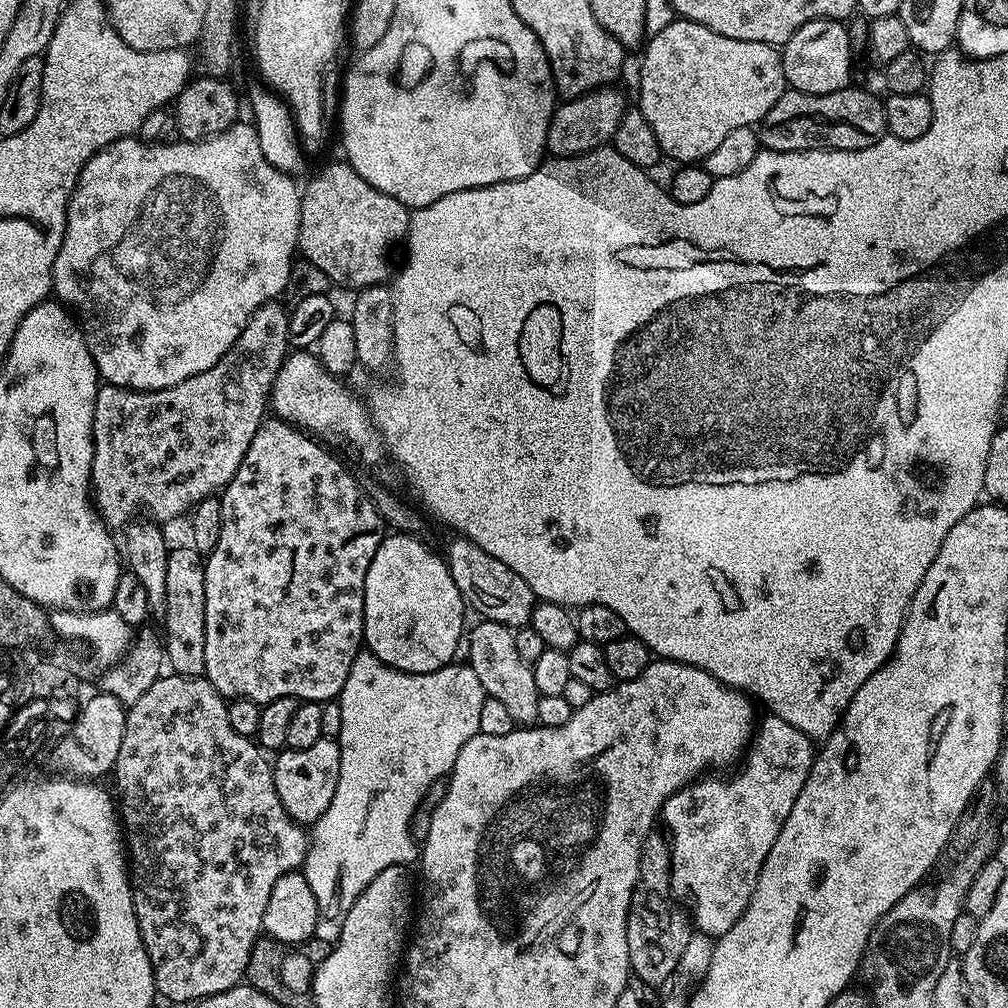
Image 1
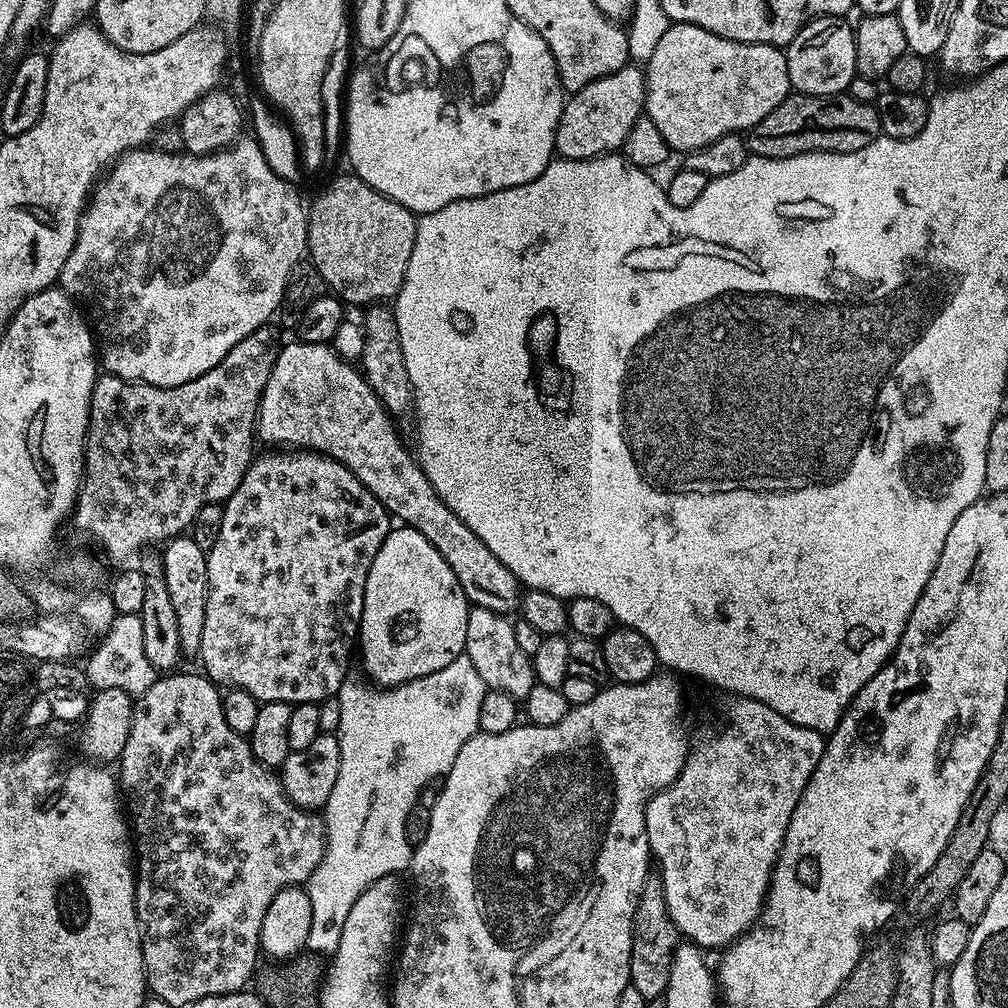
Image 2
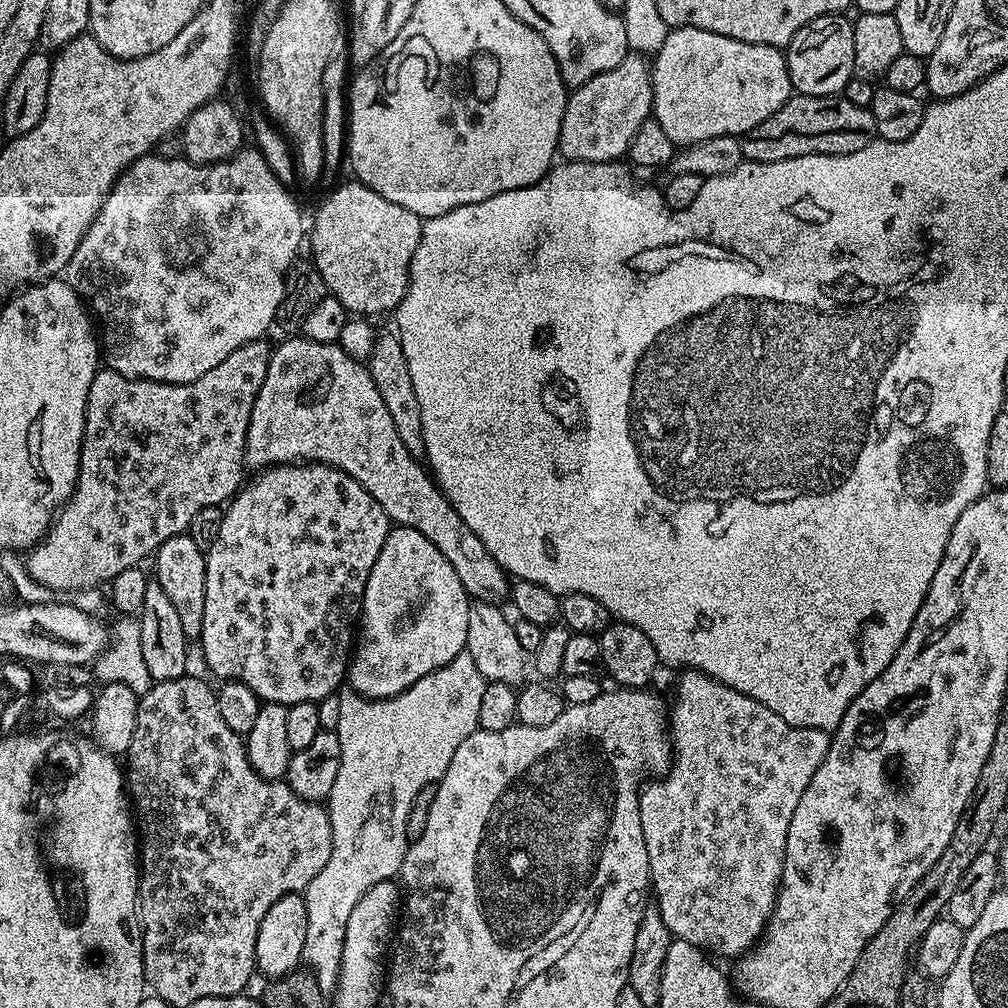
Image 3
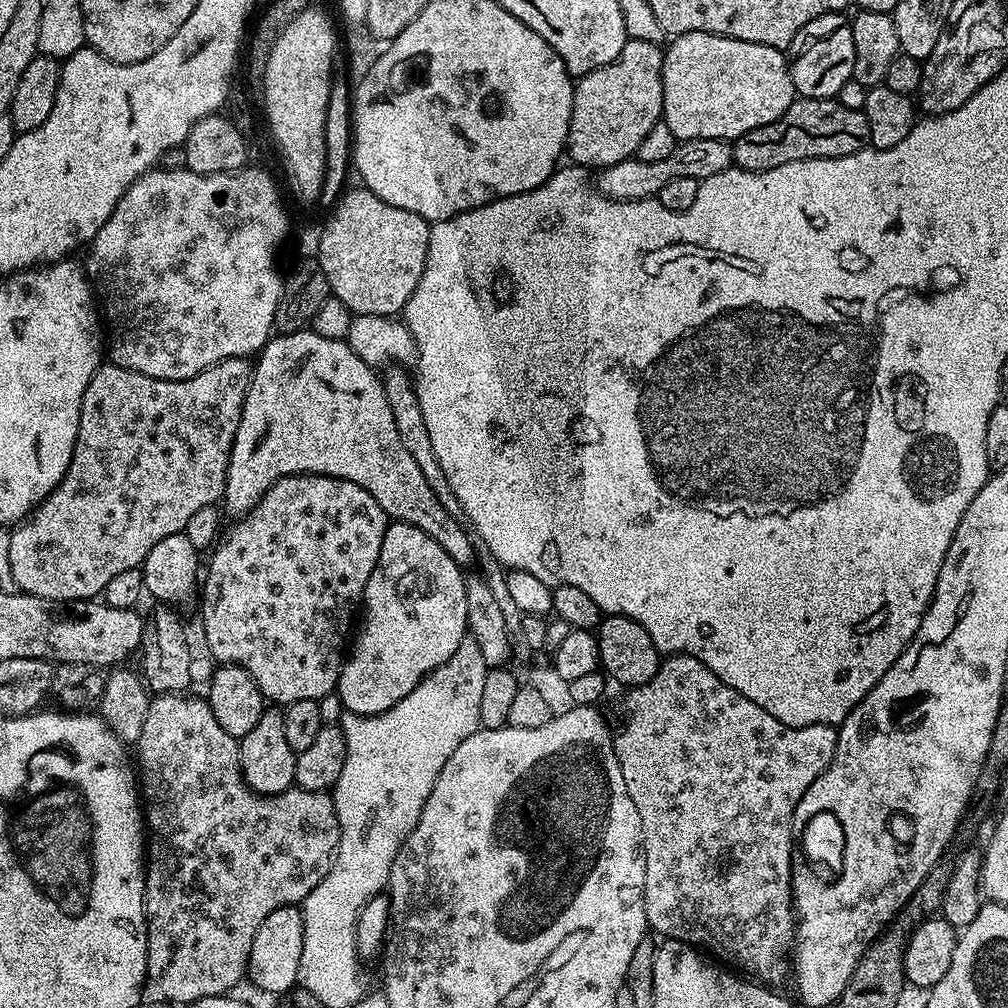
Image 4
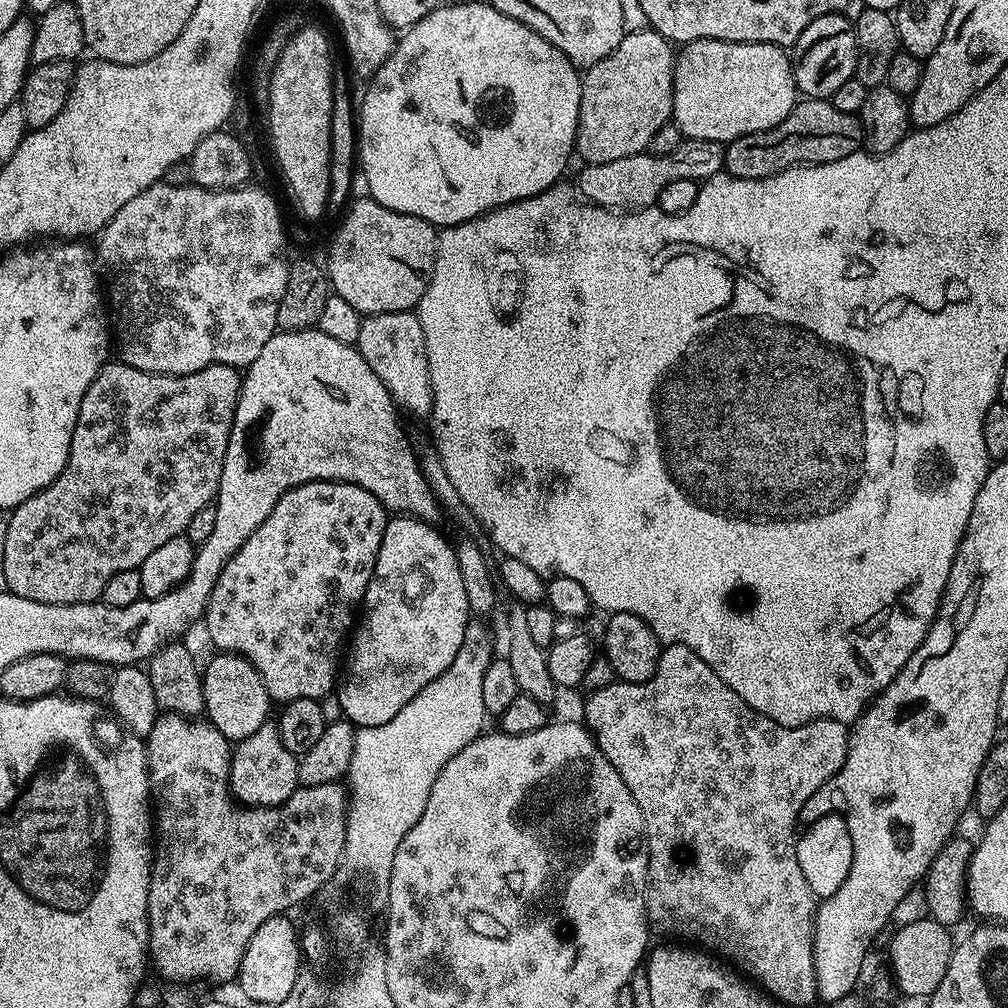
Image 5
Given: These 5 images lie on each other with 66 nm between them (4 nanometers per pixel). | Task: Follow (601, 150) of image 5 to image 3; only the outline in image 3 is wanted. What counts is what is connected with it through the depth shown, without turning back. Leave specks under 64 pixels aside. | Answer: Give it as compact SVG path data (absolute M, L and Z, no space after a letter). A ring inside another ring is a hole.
M630 54L614 70L606 70L590 82L571 89L562 114L559 155L565 161L619 161L627 157L628 147L638 134L638 126L652 116L652 70L640 54ZM645 60L645 61L644 61ZM621 156L621 157L620 157Z

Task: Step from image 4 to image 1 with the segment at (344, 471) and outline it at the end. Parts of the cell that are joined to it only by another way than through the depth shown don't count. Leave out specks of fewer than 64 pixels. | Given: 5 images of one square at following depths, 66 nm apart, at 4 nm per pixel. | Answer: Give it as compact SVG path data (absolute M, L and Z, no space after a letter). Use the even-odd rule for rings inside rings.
M293 351L284 357L284 365L272 383L271 411L284 423L303 430L325 445L349 444L366 459L376 460L382 456L382 448L377 443L378 433L372 426L368 405L363 399L359 400L344 382L341 377L331 376L311 351ZM457 535L456 540L448 544L448 549L442 552L447 563L450 574L454 578L454 586L462 594L465 605L477 612L477 617L498 622L502 626L513 630L519 630L529 623L532 619L532 611L536 608L538 597L530 590L526 578L519 574L514 574L510 566L502 566L498 558L486 554L472 541L465 536Z

